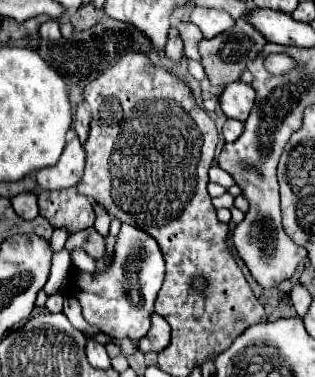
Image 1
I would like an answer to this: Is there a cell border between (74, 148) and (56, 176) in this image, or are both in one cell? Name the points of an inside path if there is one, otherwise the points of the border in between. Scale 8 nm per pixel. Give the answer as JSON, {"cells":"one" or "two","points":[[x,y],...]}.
{"cells":"one","points":[[58,178]]}

